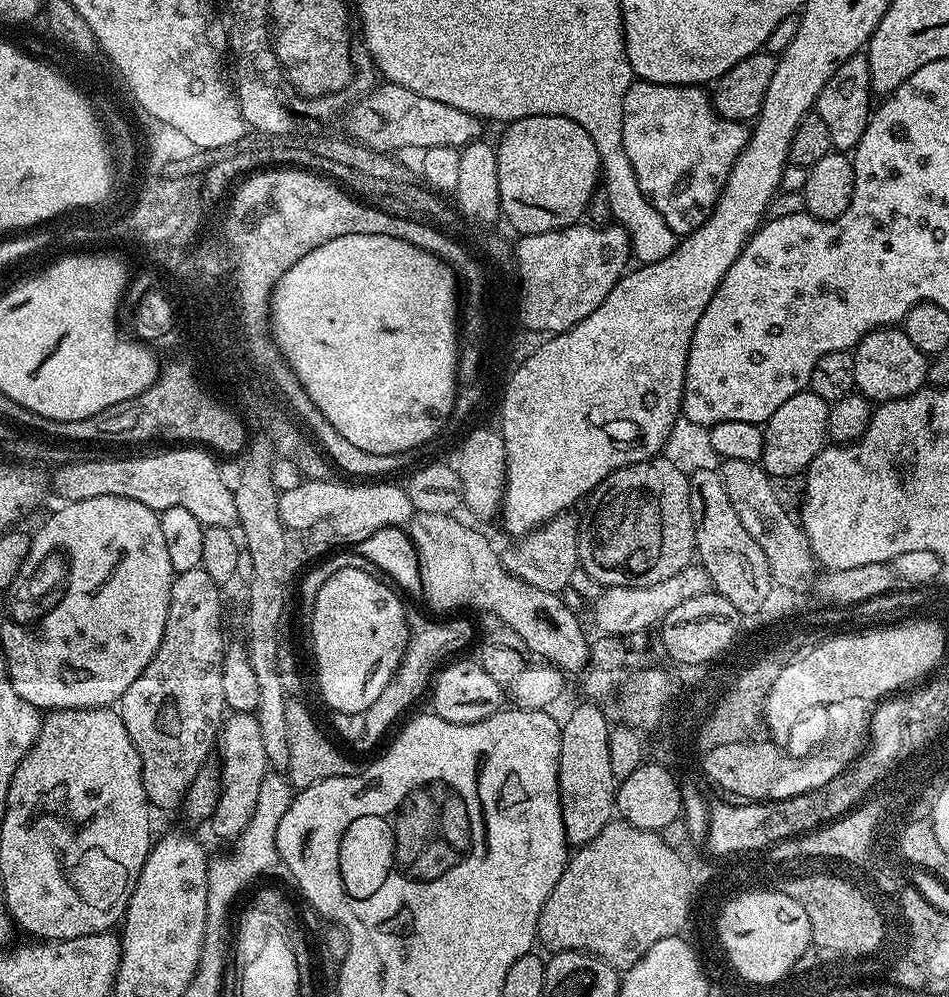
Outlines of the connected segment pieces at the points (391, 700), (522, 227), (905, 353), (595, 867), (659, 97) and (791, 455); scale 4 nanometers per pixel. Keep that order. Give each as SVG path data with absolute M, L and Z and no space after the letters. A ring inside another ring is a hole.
M414 611L411 613L410 623L408 625L408 645L404 651L402 662L398 666L394 678L390 678L386 690L382 690L382 694L378 694L378 702L374 702L362 714L365 736L358 743L361 749L372 748L384 735L387 737L393 731L392 723L423 692L425 695L429 691L430 685L441 665L449 658L463 653L460 651L472 640L472 628L466 621L450 620L454 618L433 618L431 615L425 615L423 616L422 613L415 613ZM431 618L436 620L431 620Z
M561 116L526 117L511 121L505 128L500 144L495 145L503 219L525 236L581 223L602 180L594 138L578 122Z
M899 327L873 328L865 332L852 352L854 362L855 391L873 402L897 400L913 396L925 387L928 378L929 357L906 338Z
M613 819L590 843L579 845L571 853L569 862L564 867L562 878L558 878L558 886L554 886L550 898L546 898L546 902L542 906L542 914L536 923L539 943L541 945L544 943L546 947L552 948L548 950L553 953L588 952L591 956L599 956L614 969L633 968L642 958L642 954L646 954L646 950L650 950L650 946L654 946L654 942L662 942L662 938L667 938L669 932L672 932L672 929L675 929L677 925L680 925L680 921L684 920L684 868L680 866L680 863L681 860L676 860L676 856L672 856L672 845L664 844L659 832L647 832L645 828L635 828L633 824L629 824L623 819Z
M637 79L622 106L622 142L644 197L662 214L677 238L689 236L708 220L734 162L748 143L749 129L716 113L703 87L655 84Z
M805 390L794 394L794 398L786 398L786 402L782 402L778 410L774 410L774 414L763 425L764 449L759 459L759 463L769 476L799 477L807 473L814 458L826 447L829 407L829 401L823 400L811 390Z

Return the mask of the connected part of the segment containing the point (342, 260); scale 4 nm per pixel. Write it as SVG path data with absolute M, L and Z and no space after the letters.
M346 234L342 238L334 238L314 250L310 254L294 262L286 274L276 283L272 291L271 311L274 313L274 337L276 345L288 360L288 368L296 371L295 379L302 389L303 395L316 403L323 419L328 421L346 442L354 442L354 446L362 446L364 452L374 454L394 454L395 452L411 453L412 448L441 435L452 408L458 403L457 355L458 324L456 328L456 286L457 277L453 269L443 262L439 256L427 252L424 248L412 245L402 238L387 237L386 234Z

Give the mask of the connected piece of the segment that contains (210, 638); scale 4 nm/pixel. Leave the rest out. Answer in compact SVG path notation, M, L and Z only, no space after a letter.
M201 567L179 573L173 579L172 593L170 594L170 614L166 618L166 630L162 634L162 642L158 646L154 658L146 666L146 670L142 670L142 674L130 684L130 690L126 690L126 694L118 701L118 711L122 722L142 758L142 782L148 795L148 803L157 813L172 812L175 808L177 811L183 805L186 790L190 790L190 782L194 782L196 775L203 770L205 764L209 763L211 756L208 755L211 752L213 755L214 745L217 743L226 719L226 705L222 694L222 662L224 661L226 641L224 641L224 608L220 605L220 592L222 592L221 585L216 584L214 578L210 578L210 574L206 574L206 570Z

